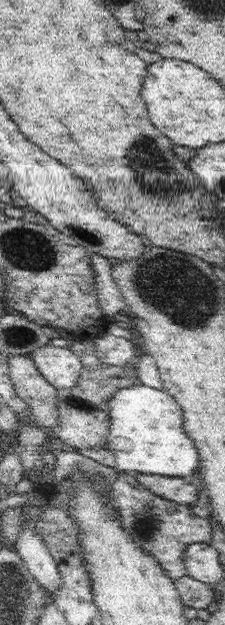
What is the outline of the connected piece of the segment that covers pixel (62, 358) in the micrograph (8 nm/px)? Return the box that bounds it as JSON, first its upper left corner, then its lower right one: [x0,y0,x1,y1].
[30,345,84,391]

